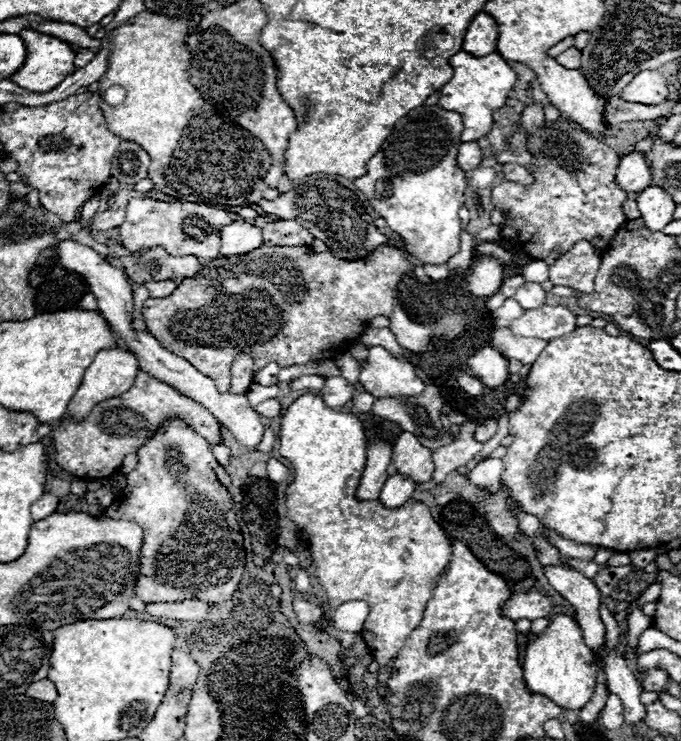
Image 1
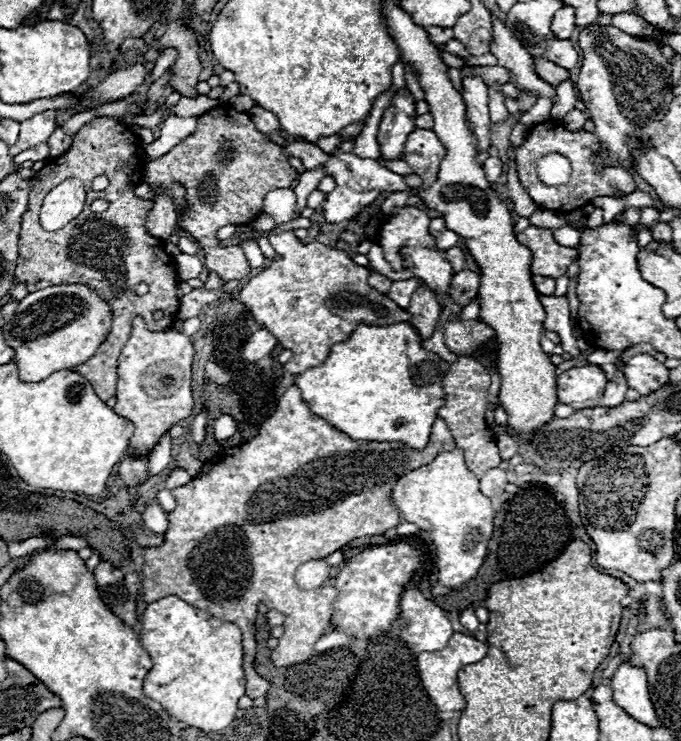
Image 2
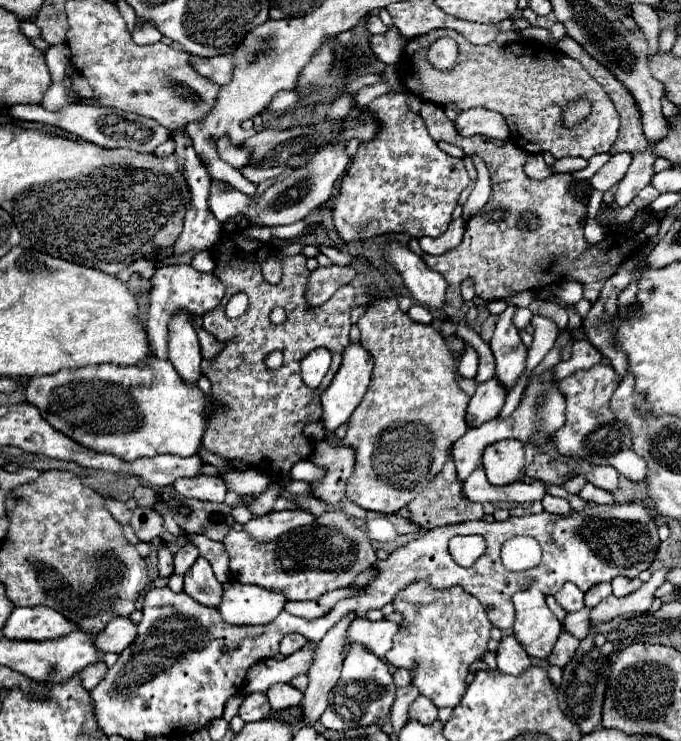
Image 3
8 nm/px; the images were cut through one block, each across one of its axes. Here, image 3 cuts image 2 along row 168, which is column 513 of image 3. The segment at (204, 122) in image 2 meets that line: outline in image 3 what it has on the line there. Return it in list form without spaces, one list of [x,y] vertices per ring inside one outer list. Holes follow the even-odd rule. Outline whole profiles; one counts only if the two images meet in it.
[[[432,102],[422,104],[420,116],[436,142],[446,140],[462,148],[466,156],[478,154],[486,162],[492,178],[492,196],[488,204],[468,220],[462,244],[442,256],[424,254],[428,268],[440,272],[448,282],[446,300],[450,306],[462,306],[460,284],[468,276],[476,280],[476,294],[486,300],[508,298],[524,290],[542,290],[564,278],[580,282],[584,286],[584,298],[596,302],[604,282],[620,268],[620,264],[634,256],[650,238],[658,236],[662,220],[656,212],[646,208],[648,218],[634,238],[628,238],[622,232],[612,232],[612,236],[606,236],[602,242],[588,244],[582,222],[588,206],[570,202],[570,174],[552,174],[546,180],[532,180],[524,174],[524,150],[512,142],[498,146],[484,136],[464,138],[456,132],[442,106]]]

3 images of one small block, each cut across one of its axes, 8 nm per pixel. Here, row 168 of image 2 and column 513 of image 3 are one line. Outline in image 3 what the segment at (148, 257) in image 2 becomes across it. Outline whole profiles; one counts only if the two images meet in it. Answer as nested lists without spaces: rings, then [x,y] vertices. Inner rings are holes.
[[[436,28],[428,34],[408,40],[400,62],[396,64],[396,72],[404,88],[424,102],[434,102],[438,106],[456,104],[460,110],[482,106],[500,112],[508,122],[510,142],[518,148],[524,148],[528,154],[550,152],[556,160],[568,156],[580,156],[588,160],[594,154],[608,152],[618,136],[620,120],[604,88],[600,88],[600,84],[584,70],[578,60],[568,58],[564,52],[536,40],[520,38],[518,42],[508,44],[492,42],[486,46],[476,46],[464,40],[456,30]],[[442,36],[452,36],[460,50],[456,66],[446,72],[436,70],[426,60],[428,46]],[[580,96],[592,100],[592,112],[574,128],[564,128],[560,124],[562,106]]]

